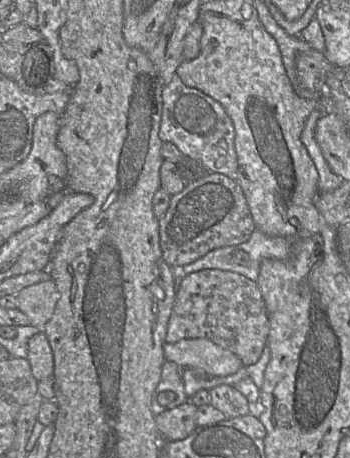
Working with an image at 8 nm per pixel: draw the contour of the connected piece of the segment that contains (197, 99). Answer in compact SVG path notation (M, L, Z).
M175 73L162 92L163 109L159 136L162 142L175 144L184 156L193 158L210 173L238 178L235 129L223 106L198 89L186 86Z

